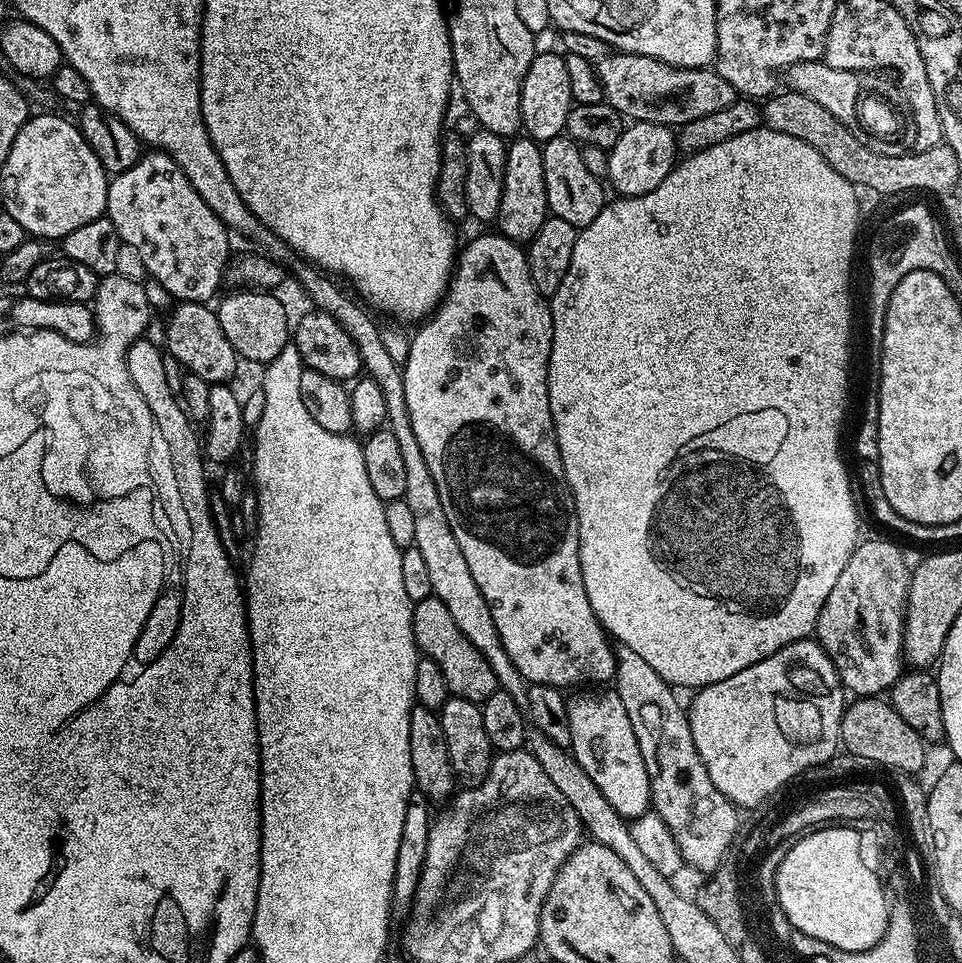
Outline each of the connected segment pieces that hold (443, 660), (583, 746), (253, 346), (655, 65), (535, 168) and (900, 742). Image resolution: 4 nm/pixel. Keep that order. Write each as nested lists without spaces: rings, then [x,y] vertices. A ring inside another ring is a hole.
[[[430,595],[413,603],[412,630],[417,649],[439,666],[442,678],[452,696],[483,702],[490,698],[490,694],[498,691],[496,675],[491,669],[490,662],[470,643],[466,634],[458,630],[454,618],[450,618],[450,610],[446,610],[446,606],[439,598]]]
[[[614,690],[573,691],[566,700],[566,718],[572,757],[590,774],[594,786],[602,790],[622,817],[643,817],[649,811],[652,791],[642,762],[642,750],[638,750],[638,738],[634,738],[634,726],[620,695]]]
[[[238,290],[234,296],[228,296],[218,307],[220,325],[230,338],[237,357],[241,361],[253,360],[259,366],[266,366],[283,348],[290,343],[290,320],[282,301],[268,290]]]
[[[623,52],[621,54],[613,54],[602,58],[596,64],[596,72],[600,75],[600,81],[602,81],[604,86],[604,98],[605,101],[612,107],[614,110],[618,110],[621,116],[627,118],[632,122],[639,122],[645,120],[651,124],[666,124],[669,126],[683,126],[694,122],[698,118],[706,118],[710,114],[714,114],[718,110],[726,110],[726,106],[730,106],[738,98],[738,91],[728,82],[726,79],[720,77],[711,67],[705,66],[703,68],[679,68],[673,64],[667,64],[661,60],[655,60],[649,56],[639,56],[637,52]]]
[[[531,138],[520,139],[515,139],[508,144],[502,206],[498,210],[495,223],[500,224],[498,232],[505,239],[515,242],[531,242],[550,213],[546,196],[546,178],[542,170],[541,145]]]
[[[856,698],[845,707],[840,720],[840,744],[843,751],[858,758],[868,758],[875,766],[885,764],[901,773],[916,774],[924,764],[926,745],[920,736],[902,722],[891,703],[884,698]]]

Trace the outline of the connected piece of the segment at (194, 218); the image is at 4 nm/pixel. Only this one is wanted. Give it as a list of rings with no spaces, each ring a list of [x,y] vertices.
[[[144,154],[130,170],[115,173],[108,185],[109,220],[114,222],[121,241],[136,251],[140,264],[173,296],[173,301],[202,304],[211,301],[218,284],[225,277],[229,263],[228,237],[230,232],[210,210],[206,202],[184,177],[183,171],[165,154]]]

